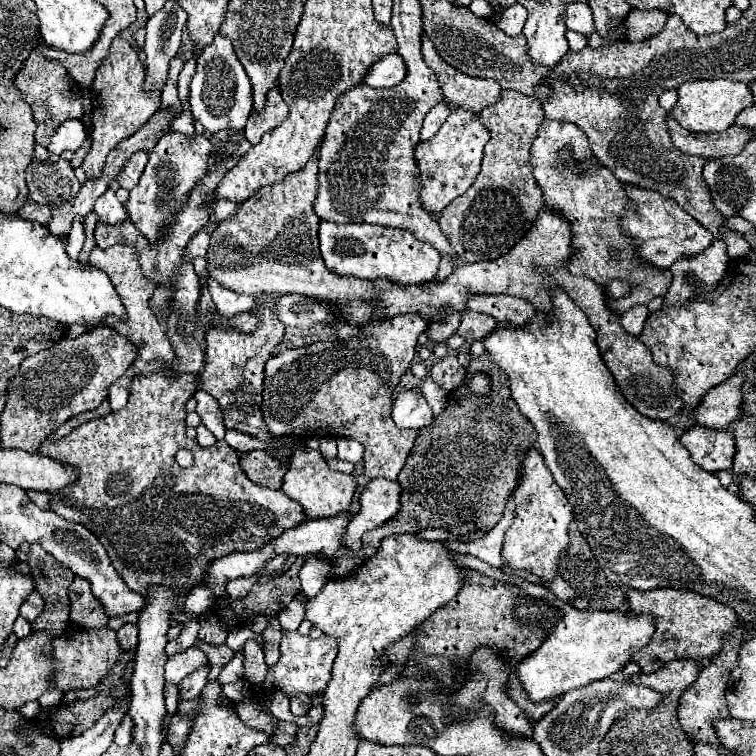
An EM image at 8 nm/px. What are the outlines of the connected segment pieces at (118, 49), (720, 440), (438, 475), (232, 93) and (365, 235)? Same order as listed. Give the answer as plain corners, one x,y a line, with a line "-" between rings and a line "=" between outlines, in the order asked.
116,37
110,45
110,53
96,69
94,83
90,87
92,99
92,149
82,163
82,169
88,177
100,177
102,167
106,163
106,155
126,137
134,135
160,107
160,95
152,93
150,97
142,89
144,83
144,65
138,59
134,47
130,47
124,39
=
694,427
680,437
682,445
690,451
694,463
702,469
714,473
720,469
732,469
736,441
728,429
710,429
=
488,353
470,357
470,375
484,371
492,379
488,397
472,397
466,387
448,395
448,407
428,429
422,429
398,475
402,485
402,507
386,525
364,533
362,543
380,547
386,535
412,533
430,527
448,529
456,537
492,529
504,515
508,497
518,483
518,467
536,441
536,429
520,413
510,395
508,377
490,361
=
216,35
198,57
196,73
190,81
190,109
208,133
216,133
220,129
244,129
252,113
252,85
232,49
230,39
=
320,221
320,253
336,275
348,275
358,279
390,277
400,285
414,285
432,281
438,273
440,253
430,243
418,241
406,229
370,225
370,223
330,223

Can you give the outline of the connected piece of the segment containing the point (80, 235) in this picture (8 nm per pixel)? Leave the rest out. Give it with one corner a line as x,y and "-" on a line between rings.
76,217
72,231
66,237
66,253
68,253
70,259
76,259
78,253
82,251
82,245
84,245
84,225
82,225
82,221
84,221
82,217

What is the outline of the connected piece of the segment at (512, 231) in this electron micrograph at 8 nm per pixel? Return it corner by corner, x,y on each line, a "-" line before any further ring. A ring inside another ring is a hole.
538,85
536,93
540,93
538,99
520,95
518,91
502,91
502,97
480,113
482,125
490,131
482,171
472,187
442,211
438,221
462,261
468,259
468,255
462,253
482,253
482,259
490,261
508,253
534,225
544,207
542,191
530,169
530,147
536,139
538,125
544,121
542,97
546,97
544,93
550,93
550,89

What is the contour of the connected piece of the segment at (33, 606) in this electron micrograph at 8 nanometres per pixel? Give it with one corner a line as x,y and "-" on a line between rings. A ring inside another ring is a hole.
34,589
28,597
26,597
26,603
22,603
20,607
20,617
24,617
26,621
34,621
44,609
44,599
42,595

